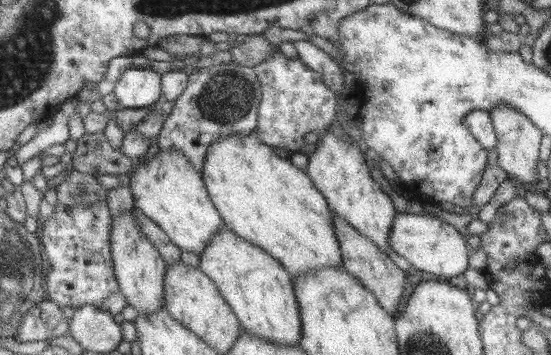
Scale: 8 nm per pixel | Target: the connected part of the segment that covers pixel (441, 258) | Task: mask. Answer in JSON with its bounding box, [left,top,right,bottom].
[388,212,469,281]

